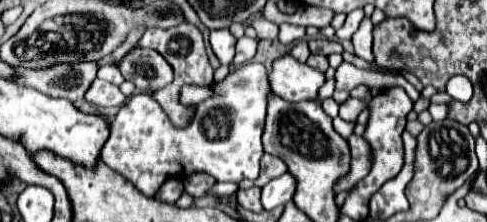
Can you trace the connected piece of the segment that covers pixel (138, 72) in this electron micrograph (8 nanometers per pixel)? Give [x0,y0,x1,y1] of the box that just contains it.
[120,49,174,93]

